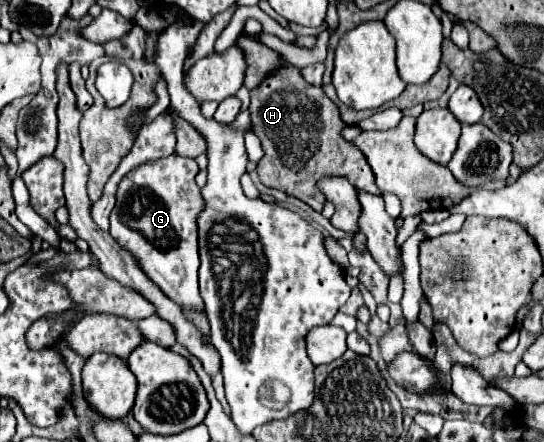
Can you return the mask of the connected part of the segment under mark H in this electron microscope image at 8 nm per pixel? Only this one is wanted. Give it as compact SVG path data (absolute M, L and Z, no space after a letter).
M286 62L264 78L260 86L250 90L250 98L252 130L264 148L256 170L264 186L282 190L306 202L316 212L322 212L326 202L326 196L318 188L324 176L344 176L356 190L380 194L364 154L340 136L344 122L340 120L338 106L324 94L322 86L310 86L302 78L300 68Z

